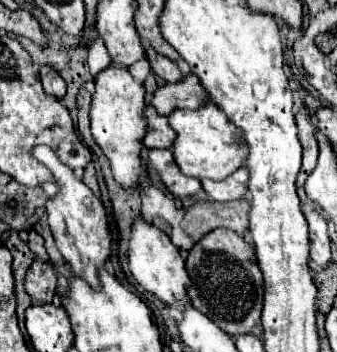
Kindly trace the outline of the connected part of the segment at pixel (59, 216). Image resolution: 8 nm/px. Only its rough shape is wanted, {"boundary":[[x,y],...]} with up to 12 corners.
{"boundary":[[48,146],[48,200],[56,248],[82,280],[102,290],[98,268],[112,234],[102,202]]}

